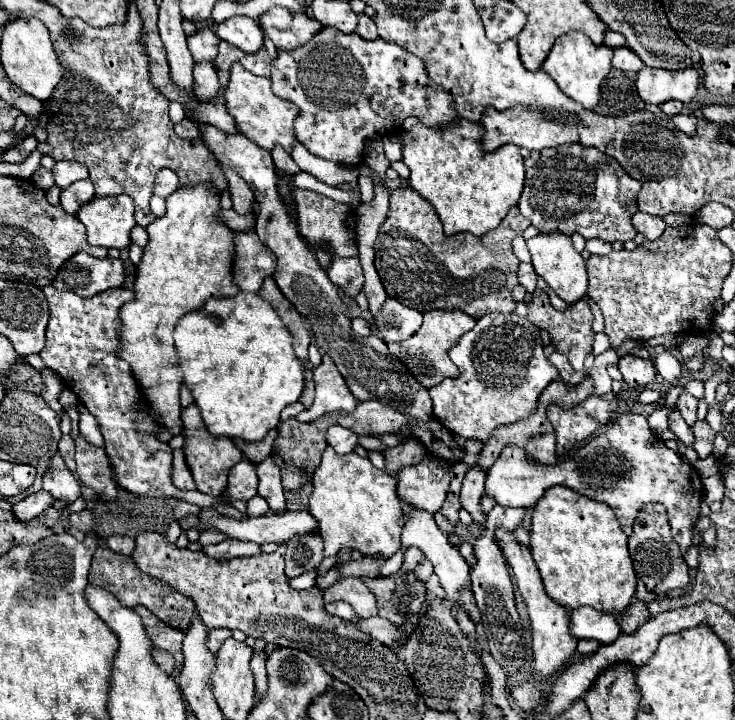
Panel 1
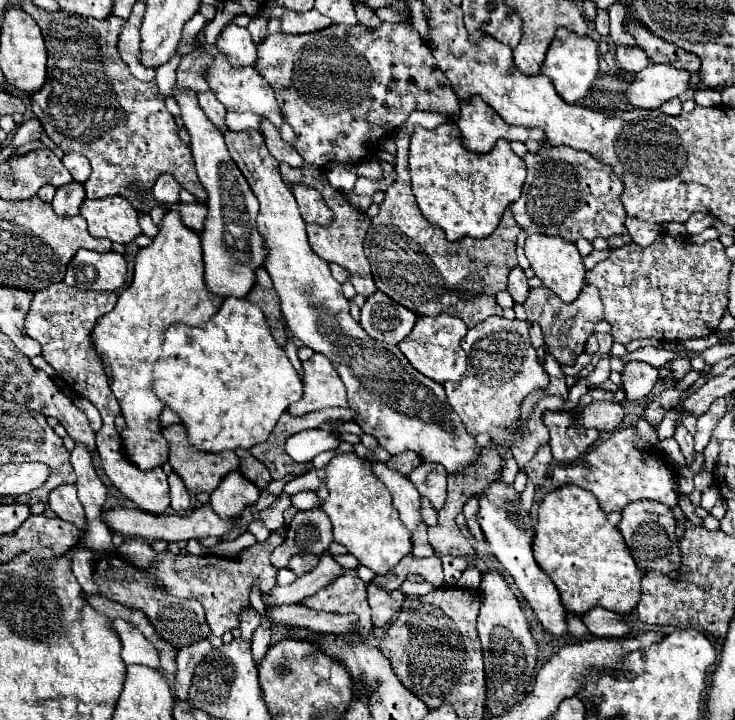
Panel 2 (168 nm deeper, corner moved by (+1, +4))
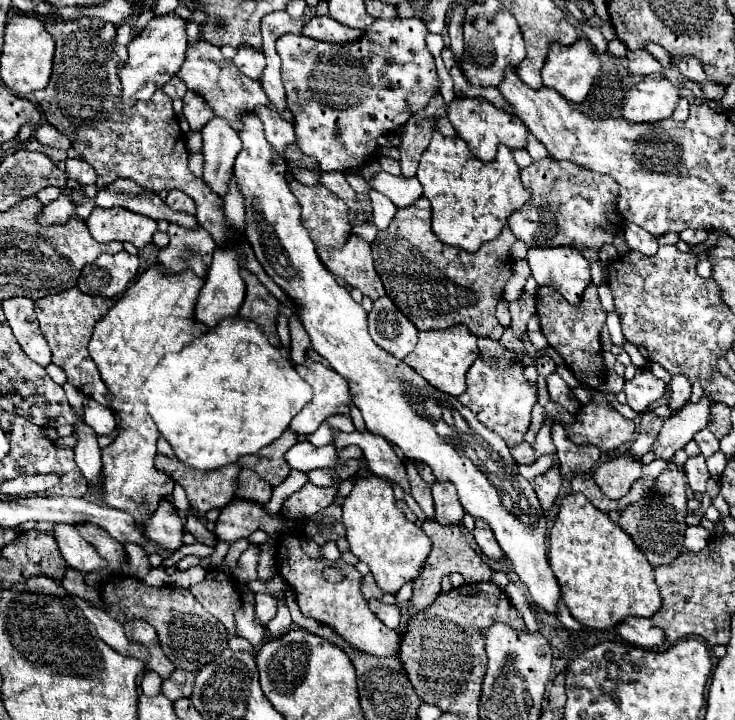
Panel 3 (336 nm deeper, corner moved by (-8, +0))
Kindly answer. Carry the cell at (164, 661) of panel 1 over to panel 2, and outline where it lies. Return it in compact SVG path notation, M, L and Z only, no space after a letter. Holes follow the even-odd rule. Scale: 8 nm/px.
M111 620L113 628L117 628L117 634L121 638L123 650L121 656L125 664L145 664L151 668L159 668L159 652L157 648L131 624L123 620Z

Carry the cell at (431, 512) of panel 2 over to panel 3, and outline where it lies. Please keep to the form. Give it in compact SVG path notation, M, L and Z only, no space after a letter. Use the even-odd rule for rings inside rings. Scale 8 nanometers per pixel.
M406 460L404 464L406 464L412 496L418 500L418 506L424 510L424 514L432 520L434 518L434 502L432 502L432 494L430 494L430 484L426 484L422 480L422 476L418 474L418 468L414 466L414 460Z

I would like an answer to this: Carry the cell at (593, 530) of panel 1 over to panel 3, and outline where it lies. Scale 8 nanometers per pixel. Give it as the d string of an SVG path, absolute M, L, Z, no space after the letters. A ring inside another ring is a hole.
M580 494L562 500L560 514L550 530L550 568L560 584L570 614L586 628L610 630L630 616L652 618L662 608L654 570L634 540Z

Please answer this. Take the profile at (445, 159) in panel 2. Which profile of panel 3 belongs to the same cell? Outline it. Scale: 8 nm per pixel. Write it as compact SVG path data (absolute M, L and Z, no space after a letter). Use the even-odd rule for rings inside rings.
M434 132L430 146L422 154L416 178L432 204L432 232L440 242L466 252L476 252L484 242L498 238L508 216L528 202L512 150L500 146L494 160L482 162L472 156L464 140L458 136L448 138L440 132Z

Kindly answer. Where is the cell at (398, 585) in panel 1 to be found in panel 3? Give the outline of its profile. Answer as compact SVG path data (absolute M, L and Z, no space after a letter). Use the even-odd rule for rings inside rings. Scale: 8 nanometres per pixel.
M370 600L368 606L388 628L400 626L400 608L396 604L382 604L380 600Z

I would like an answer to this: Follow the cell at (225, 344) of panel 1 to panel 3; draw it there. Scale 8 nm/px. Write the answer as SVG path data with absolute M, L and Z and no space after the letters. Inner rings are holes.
M230 318L216 328L196 338L178 354L168 354L158 368L144 382L144 404L156 422L160 434L168 440L174 456L194 470L218 470L234 464L246 454L256 454L260 448L272 444L288 428L290 420L308 404L312 388L304 382L294 364L274 348L256 324Z

